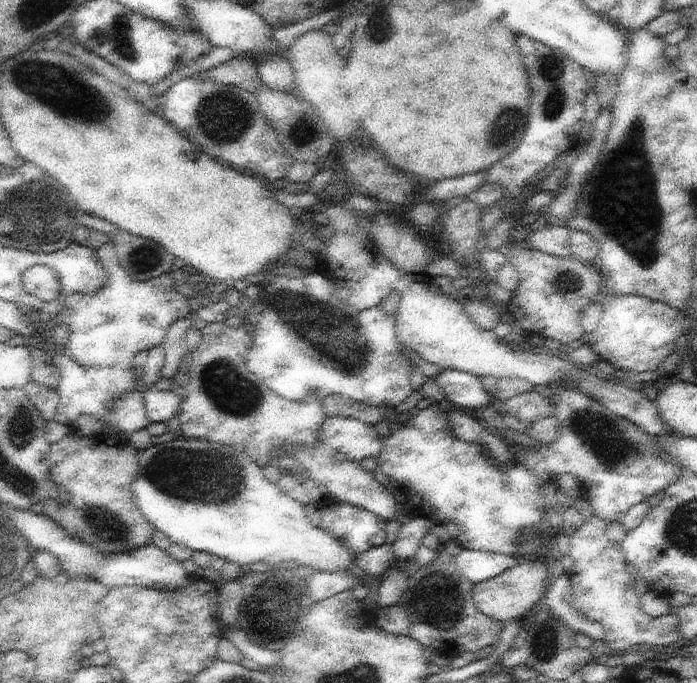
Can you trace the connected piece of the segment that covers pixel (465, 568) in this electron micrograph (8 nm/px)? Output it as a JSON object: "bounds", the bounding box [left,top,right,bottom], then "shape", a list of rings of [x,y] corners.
{"bounds":[456,549,522,584],"shape":[[[464,549],[456,555],[456,568],[475,584],[494,578],[522,562],[518,554]]]}

